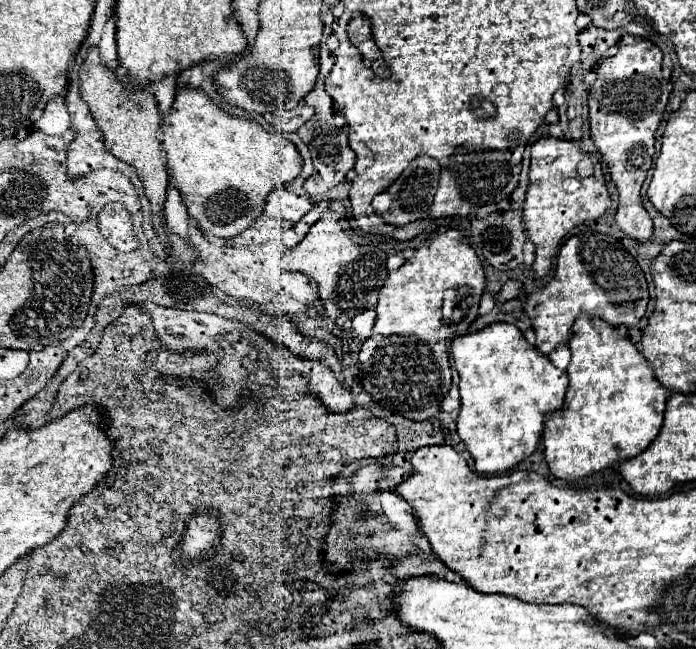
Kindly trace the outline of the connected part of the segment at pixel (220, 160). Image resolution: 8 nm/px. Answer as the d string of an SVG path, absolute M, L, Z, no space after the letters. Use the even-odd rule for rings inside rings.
M177 88L161 130L173 186L181 192L199 230L219 238L233 238L249 228L263 214L269 192L301 172L303 162L291 140L263 130L251 118L227 114L201 88Z

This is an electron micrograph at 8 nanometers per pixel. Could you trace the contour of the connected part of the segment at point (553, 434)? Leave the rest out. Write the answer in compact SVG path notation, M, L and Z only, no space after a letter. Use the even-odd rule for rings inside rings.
M579 316L579 320L575 320L573 324L572 336L567 346L571 350L571 364L567 366L569 386L563 406L545 416L543 446L549 470L555 474L555 478L575 482L613 466L619 460L633 458L635 454L643 452L661 430L665 400L669 392L657 382L651 364L633 346L629 336L621 334L619 328L611 328L605 320L599 320L597 316Z

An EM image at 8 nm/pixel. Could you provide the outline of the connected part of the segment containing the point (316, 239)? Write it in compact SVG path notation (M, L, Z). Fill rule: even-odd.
M325 212L307 232L307 236L283 256L283 266L287 270L299 270L319 284L319 298L323 300L325 316L355 316L367 308L377 306L379 290L387 278L385 252L373 252L369 246L353 242L339 224L341 216L337 212Z

